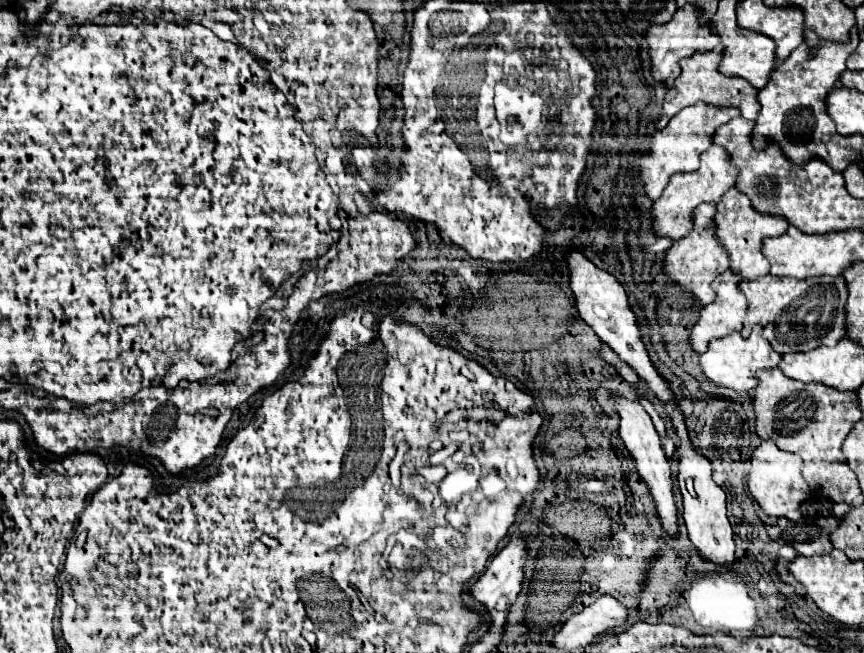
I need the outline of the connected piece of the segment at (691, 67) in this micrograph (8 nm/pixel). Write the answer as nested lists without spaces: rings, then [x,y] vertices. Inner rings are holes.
[[[716,49],[710,53],[696,53],[690,59],[684,59],[684,63],[680,63],[682,73],[672,81],[672,85],[668,87],[666,97],[664,97],[664,105],[662,105],[664,117],[674,117],[684,107],[704,101],[712,107],[738,107],[744,119],[750,119],[750,121],[756,119],[756,115],[760,113],[760,105],[756,101],[758,89],[754,89],[750,83],[744,83],[744,79],[726,77],[726,75],[718,73],[716,65],[720,63],[720,57],[722,57],[722,53]]]

